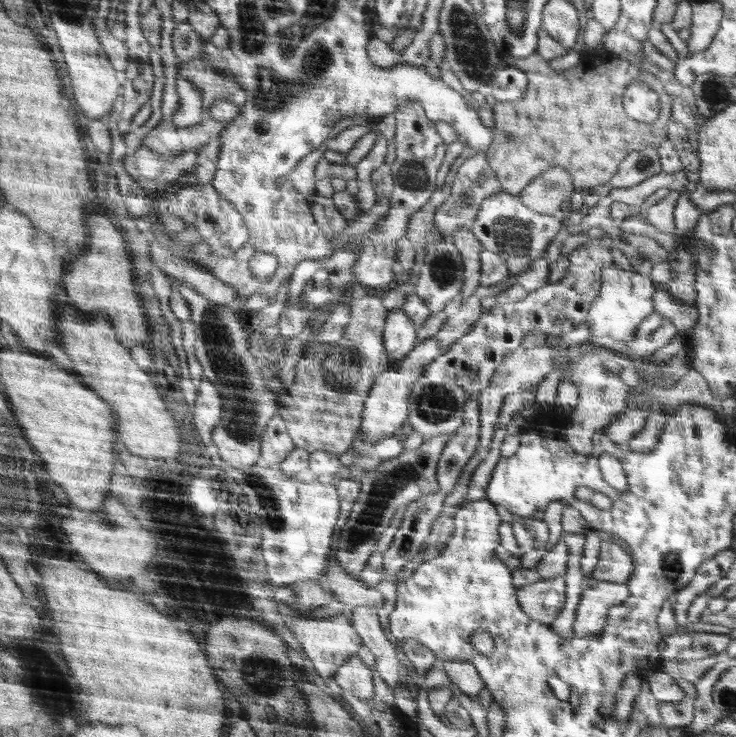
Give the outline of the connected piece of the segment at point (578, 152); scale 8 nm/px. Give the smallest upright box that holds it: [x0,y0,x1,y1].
[486,53,669,195]

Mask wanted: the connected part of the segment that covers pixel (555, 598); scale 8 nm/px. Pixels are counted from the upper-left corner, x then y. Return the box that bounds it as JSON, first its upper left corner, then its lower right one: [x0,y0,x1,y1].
[512,566,565,624]

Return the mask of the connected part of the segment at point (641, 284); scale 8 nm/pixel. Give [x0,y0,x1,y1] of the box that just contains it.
[585,263,659,342]

